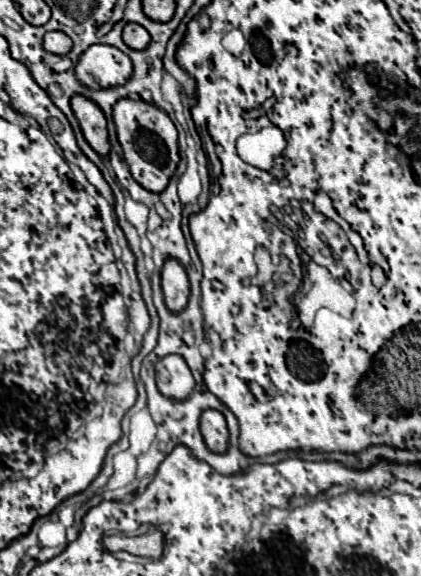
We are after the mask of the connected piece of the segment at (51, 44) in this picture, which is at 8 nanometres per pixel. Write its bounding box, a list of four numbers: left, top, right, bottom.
[43,32,73,56]

